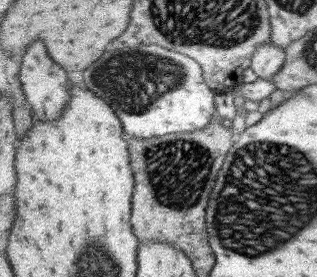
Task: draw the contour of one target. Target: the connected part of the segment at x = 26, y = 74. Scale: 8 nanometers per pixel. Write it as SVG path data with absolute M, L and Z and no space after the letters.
M34 43L32 49L26 51L24 63L21 63L20 81L22 82L22 88L28 95L27 101L32 103L32 107L34 107L33 117L35 119L48 123L48 121L58 121L62 117L64 109L68 107L68 103L72 99L70 77L58 63L52 61L44 43Z

